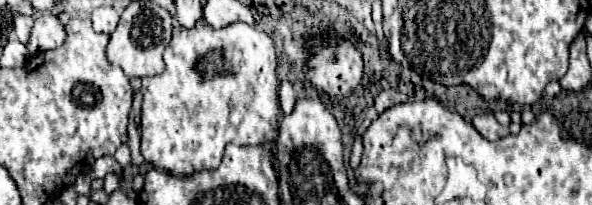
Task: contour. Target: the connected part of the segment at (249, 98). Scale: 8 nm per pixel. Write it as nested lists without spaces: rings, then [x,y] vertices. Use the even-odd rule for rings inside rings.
[[[202,18],[194,28],[184,30],[182,26],[174,26],[172,40],[164,52],[166,70],[160,76],[142,78],[142,156],[158,170],[166,170],[170,174],[192,174],[196,170],[214,170],[222,162],[224,146],[234,142],[240,146],[248,144],[264,144],[268,140],[278,138],[278,76],[276,76],[276,54],[274,42],[266,32],[256,30],[248,24],[232,24],[222,30],[214,30]],[[208,50],[224,50],[224,58],[232,62],[232,74],[220,74],[220,78],[212,78],[212,82],[204,82],[200,78],[200,70],[196,70],[196,62],[208,54]]]

